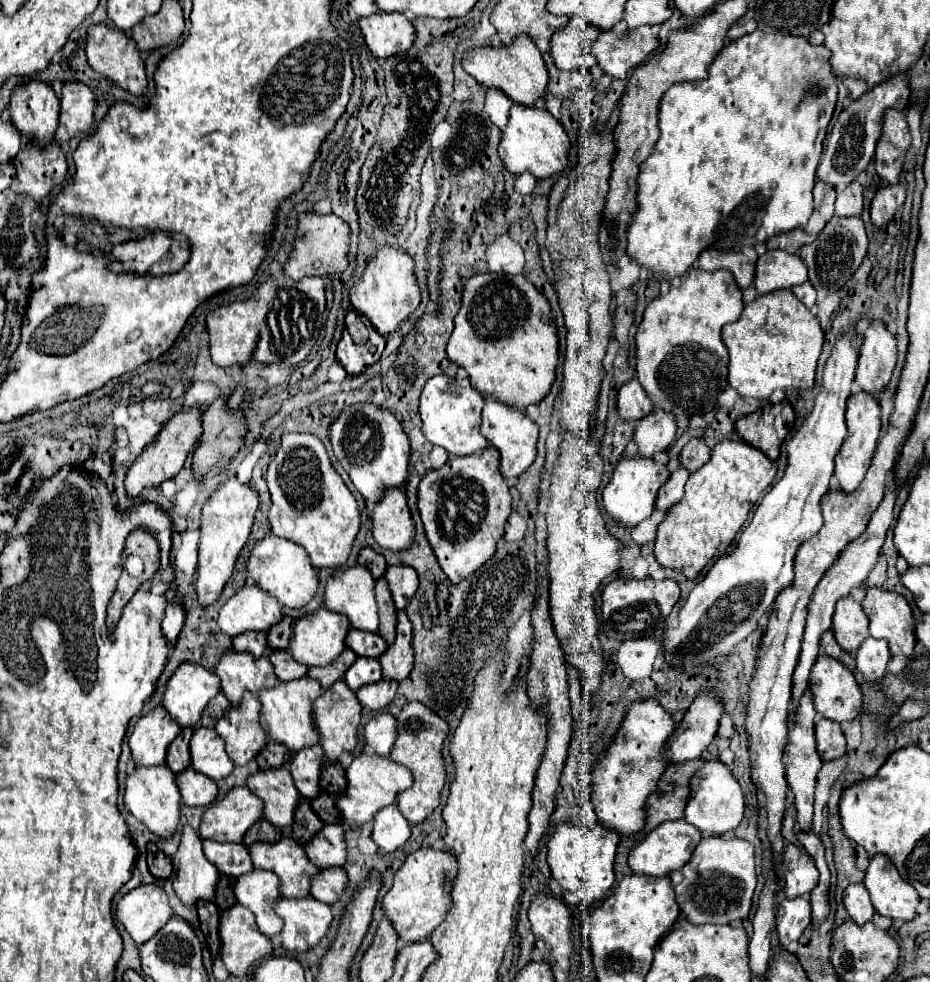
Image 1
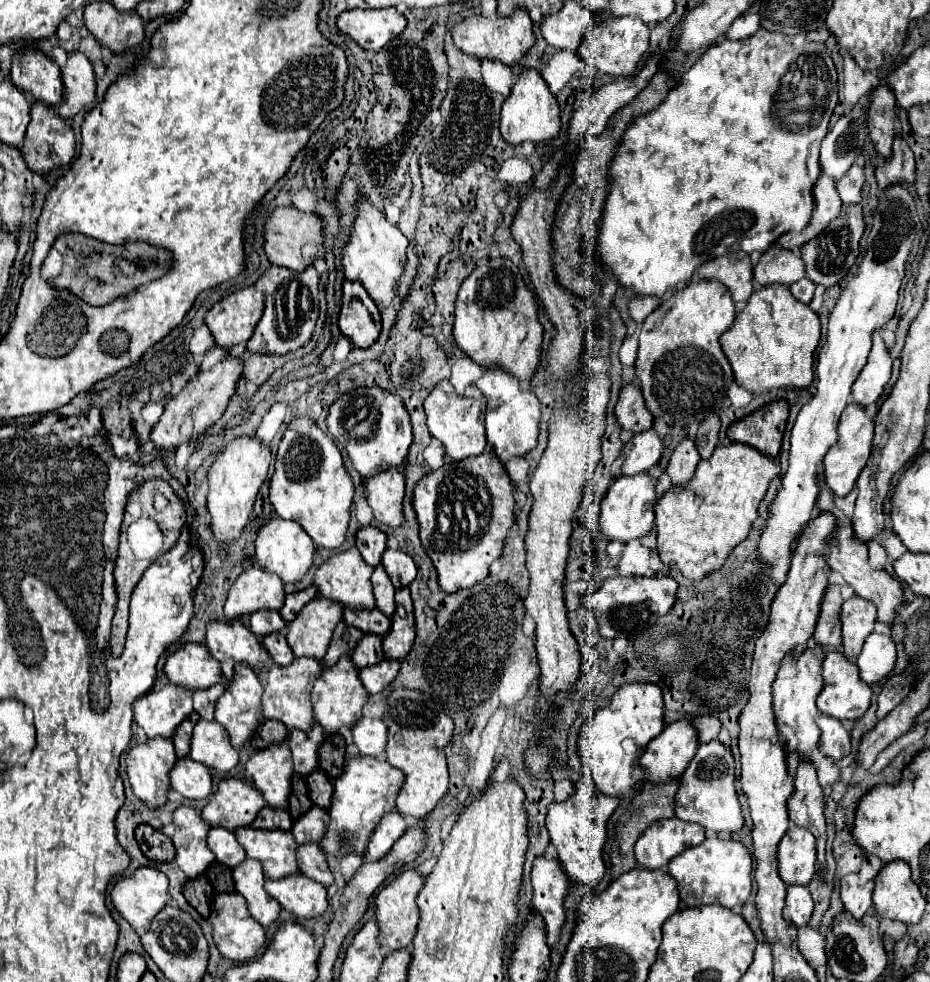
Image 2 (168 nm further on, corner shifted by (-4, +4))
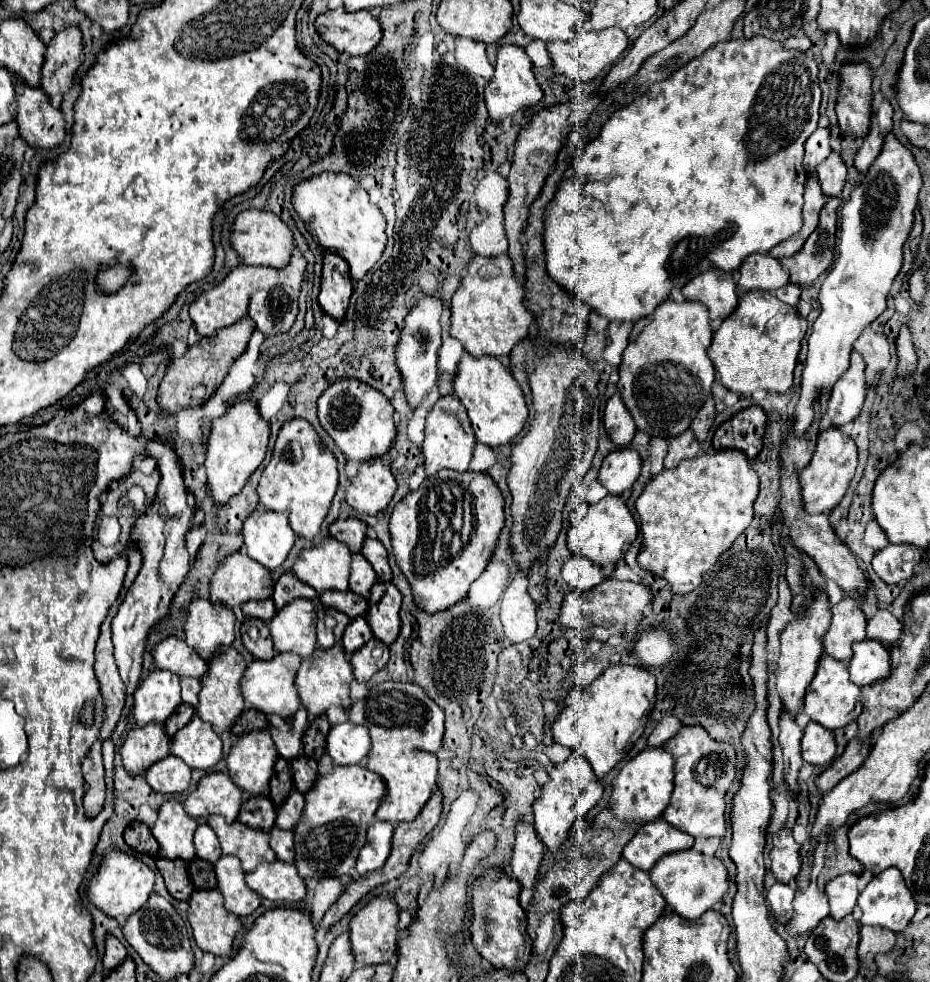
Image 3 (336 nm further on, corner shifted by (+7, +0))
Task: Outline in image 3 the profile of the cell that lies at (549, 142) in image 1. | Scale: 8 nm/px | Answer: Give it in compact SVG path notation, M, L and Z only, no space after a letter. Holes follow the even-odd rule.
M519 45L499 47L497 59L495 59L495 75L485 87L485 103L491 119L499 123L505 117L513 117L517 111L527 111L531 105L537 105L541 99L543 99L543 93L533 75L533 63L527 57L525 49Z

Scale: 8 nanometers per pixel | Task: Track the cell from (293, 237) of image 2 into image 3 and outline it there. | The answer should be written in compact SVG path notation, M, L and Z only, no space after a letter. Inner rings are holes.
M241 211L235 217L233 233L229 233L231 247L237 251L245 265L265 265L283 269L293 251L293 235L285 223L271 211Z

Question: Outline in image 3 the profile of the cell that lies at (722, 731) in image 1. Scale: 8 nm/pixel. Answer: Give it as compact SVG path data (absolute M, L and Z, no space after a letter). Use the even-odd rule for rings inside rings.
M665 715L659 725L653 729L653 733L647 737L647 747L659 747L667 739L671 739L681 729L681 721L673 715Z

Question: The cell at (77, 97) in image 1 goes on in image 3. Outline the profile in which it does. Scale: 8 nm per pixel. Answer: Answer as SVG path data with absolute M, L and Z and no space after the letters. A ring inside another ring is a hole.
M63 25L61 31L55 33L55 37L47 43L47 51L45 51L45 61L41 67L41 89L53 97L57 93L65 93L71 83L73 83L73 73L77 71L77 67L81 65L81 29L77 25Z

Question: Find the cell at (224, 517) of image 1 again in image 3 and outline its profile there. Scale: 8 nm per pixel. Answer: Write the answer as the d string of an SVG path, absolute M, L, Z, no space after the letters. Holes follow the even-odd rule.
M239 401L227 407L227 411L221 417L213 419L205 469L209 489L217 505L227 503L233 495L237 495L243 489L249 475L265 459L267 441L269 441L269 423L259 415L255 401Z

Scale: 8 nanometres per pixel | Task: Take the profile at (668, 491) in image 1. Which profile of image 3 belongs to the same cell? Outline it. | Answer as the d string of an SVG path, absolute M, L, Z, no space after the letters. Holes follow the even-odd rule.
M687 429L685 433L677 435L677 437L671 441L669 453L667 453L667 457L665 457L665 469L673 469L673 467L679 465L679 461L691 459L691 457L699 455L699 449L701 449L701 445L697 443L693 431Z

